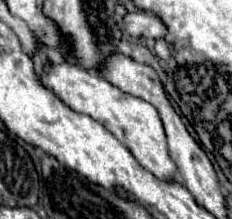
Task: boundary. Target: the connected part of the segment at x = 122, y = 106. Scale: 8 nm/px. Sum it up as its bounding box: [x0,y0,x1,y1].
[41,62,177,180]

